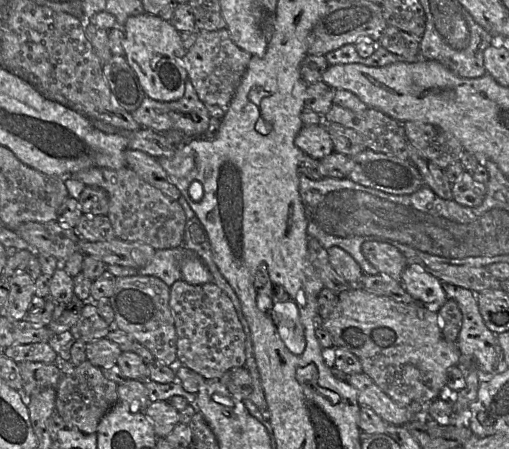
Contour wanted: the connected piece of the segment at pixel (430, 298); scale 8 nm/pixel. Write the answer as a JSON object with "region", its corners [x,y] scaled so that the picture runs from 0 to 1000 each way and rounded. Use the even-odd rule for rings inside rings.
{"region":[[[802,590],[788,610],[794,644],[823,675],[861,693],[882,668],[868,628],[821,590]]]}

